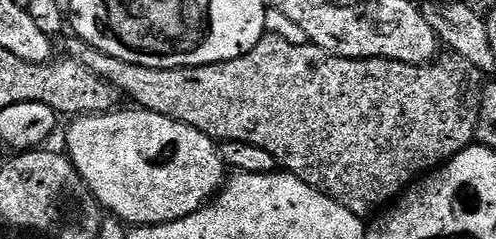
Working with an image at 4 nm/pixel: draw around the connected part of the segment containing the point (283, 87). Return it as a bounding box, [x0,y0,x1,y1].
[86,39,478,219]

